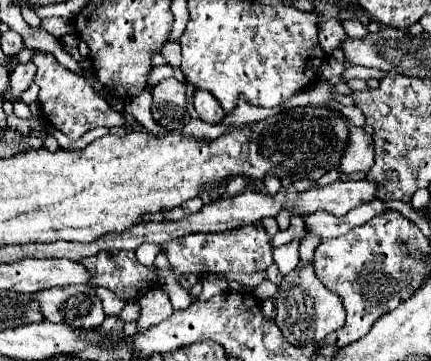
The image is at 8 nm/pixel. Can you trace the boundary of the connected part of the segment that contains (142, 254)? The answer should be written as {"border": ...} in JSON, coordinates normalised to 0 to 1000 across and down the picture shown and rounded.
{"border":[[[332,673],[313,695],[316,715],[334,737],[355,737],[357,717],[369,704],[371,690],[362,676]]]}

